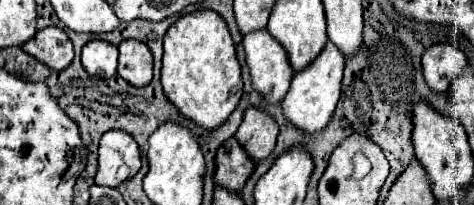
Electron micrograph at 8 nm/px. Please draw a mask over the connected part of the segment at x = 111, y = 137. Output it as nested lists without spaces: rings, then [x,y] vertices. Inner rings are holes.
[[[110,130],[100,138],[98,146],[98,172],[96,172],[96,184],[98,186],[120,186],[116,174],[118,168],[126,164],[130,168],[130,178],[140,170],[140,150],[136,140],[122,132],[122,130]]]

